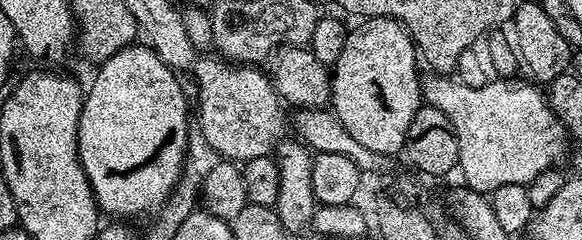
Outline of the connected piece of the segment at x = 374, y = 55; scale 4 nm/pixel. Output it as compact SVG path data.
M366 18L359 24L361 26L347 31L342 56L338 56L335 66L331 67L330 106L342 128L346 128L362 148L385 156L399 155L404 148L406 132L410 132L410 120L414 120L414 112L418 112L422 105L422 74L416 71L418 51L401 22L392 18Z

